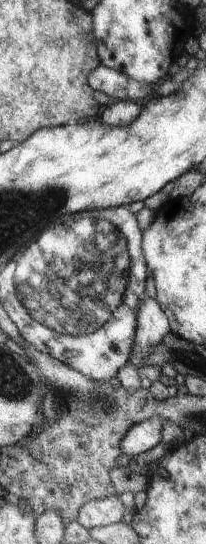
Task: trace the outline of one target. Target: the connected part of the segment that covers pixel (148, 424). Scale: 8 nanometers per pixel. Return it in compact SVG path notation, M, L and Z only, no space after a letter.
M150 417L146 421L134 423L120 441L122 455L126 453L130 457L136 457L138 453L144 453L144 451L152 449L154 445L158 445L160 437L162 437L162 423L164 423L164 419L160 419L160 417Z

